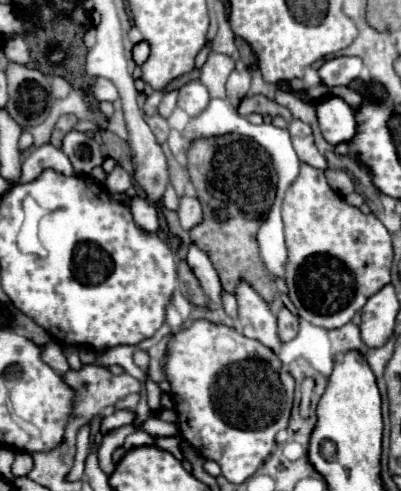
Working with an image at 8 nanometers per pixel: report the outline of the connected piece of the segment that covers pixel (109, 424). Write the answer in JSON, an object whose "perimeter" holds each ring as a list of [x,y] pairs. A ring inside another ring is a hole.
{"perimeter":[[[116,410],[112,414],[108,414],[106,418],[102,418],[102,428],[100,432],[102,434],[108,434],[120,426],[126,426],[126,424],[132,424],[134,422],[134,414],[128,412],[128,410]]]}

